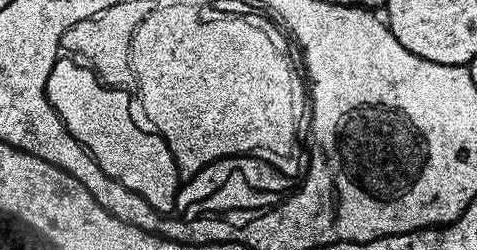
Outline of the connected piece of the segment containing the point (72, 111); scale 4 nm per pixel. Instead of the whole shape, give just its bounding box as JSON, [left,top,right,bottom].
[45,57,177,215]

